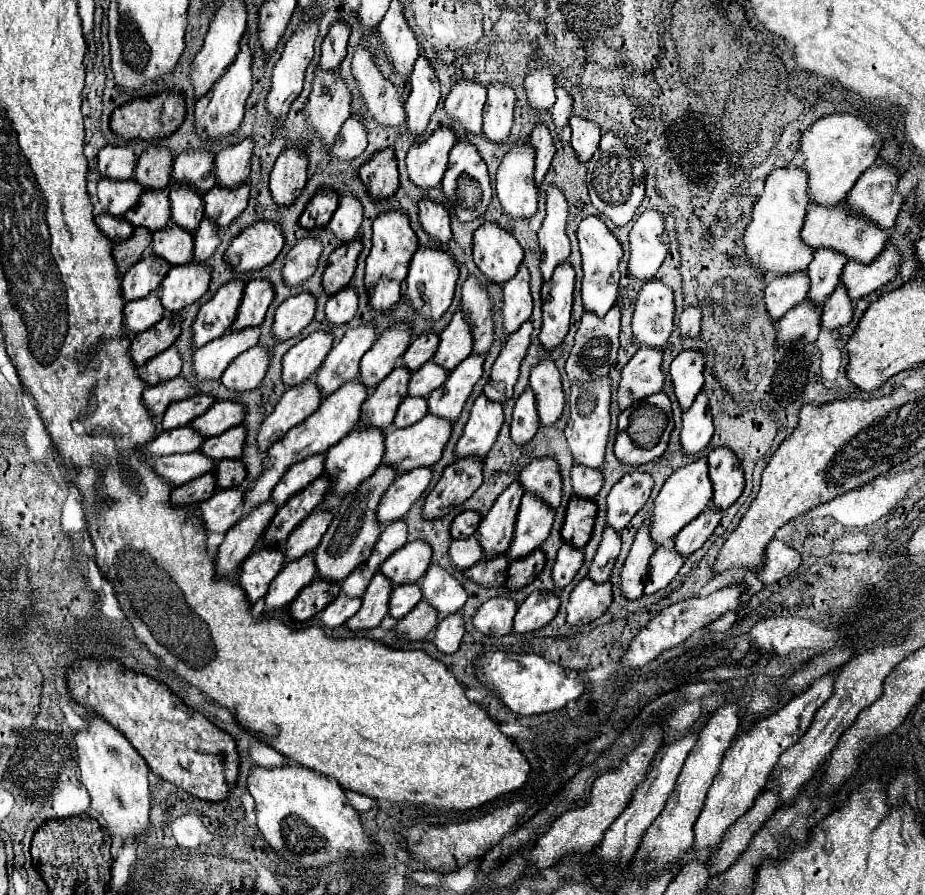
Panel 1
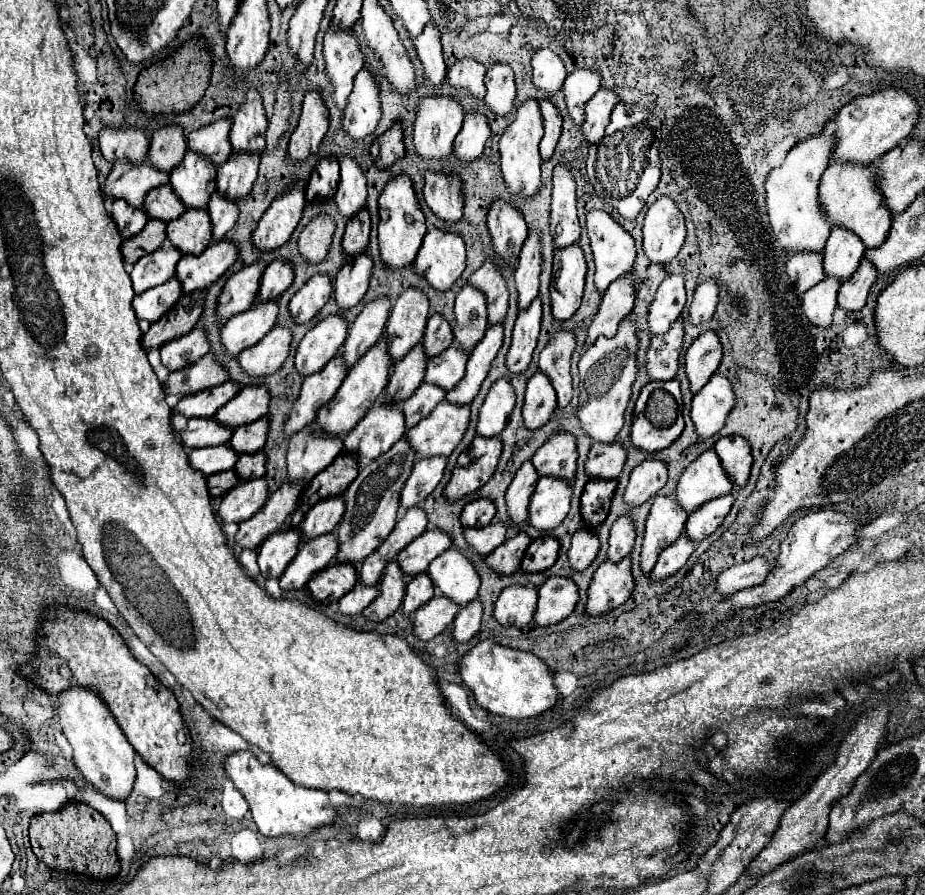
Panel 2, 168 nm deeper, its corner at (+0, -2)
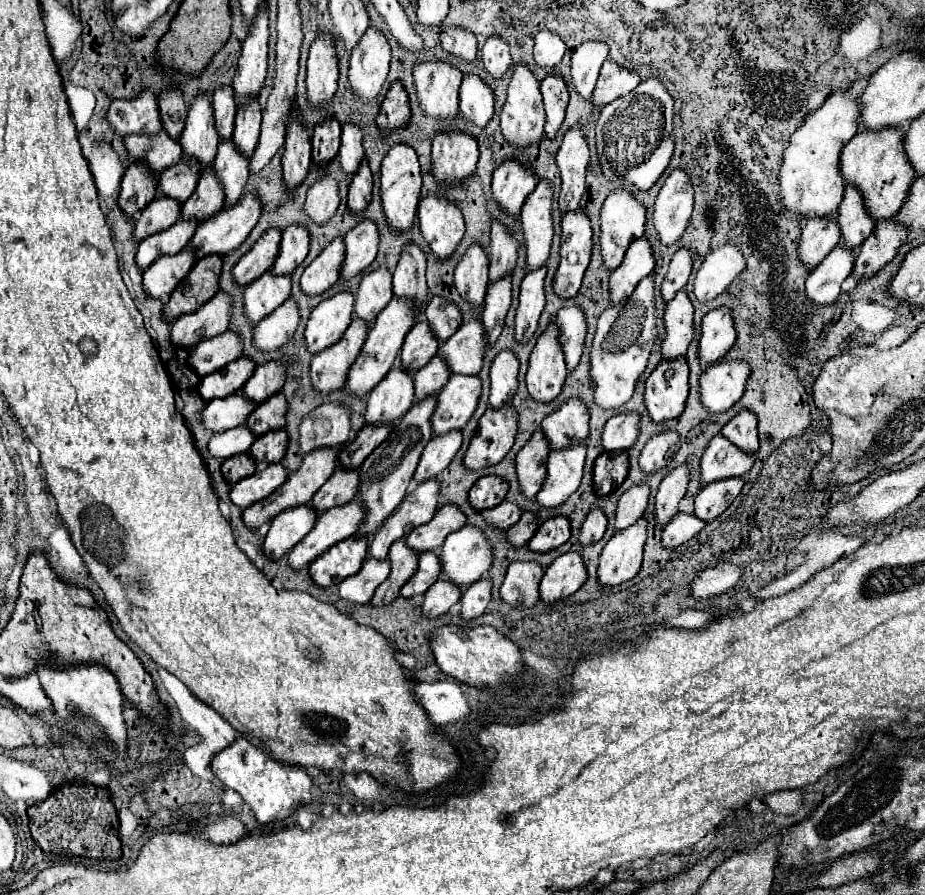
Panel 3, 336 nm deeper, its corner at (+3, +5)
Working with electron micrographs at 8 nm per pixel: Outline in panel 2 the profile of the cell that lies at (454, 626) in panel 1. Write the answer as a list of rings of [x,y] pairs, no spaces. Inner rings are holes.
[[[479,599],[461,607],[461,611],[453,621],[453,639],[459,643],[469,641],[481,629],[481,617],[483,617],[483,605]]]

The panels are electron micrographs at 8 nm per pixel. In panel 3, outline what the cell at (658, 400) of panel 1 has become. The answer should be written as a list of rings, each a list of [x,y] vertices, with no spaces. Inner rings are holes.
[[[682,358],[662,360],[656,370],[646,380],[644,406],[654,424],[674,420],[682,414],[688,396],[688,364]],[[672,370],[674,376],[666,380],[666,372]]]

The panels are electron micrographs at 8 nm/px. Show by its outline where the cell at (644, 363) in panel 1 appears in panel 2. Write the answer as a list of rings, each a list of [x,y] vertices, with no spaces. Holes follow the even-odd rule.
[[[677,319],[671,323],[667,333],[653,337],[647,351],[647,371],[651,379],[669,381],[677,375],[679,355],[683,351],[683,335],[683,319]]]

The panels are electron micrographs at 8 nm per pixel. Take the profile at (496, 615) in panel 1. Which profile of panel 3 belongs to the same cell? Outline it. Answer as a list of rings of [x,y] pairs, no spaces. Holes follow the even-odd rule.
[[[512,562],[508,566],[504,584],[500,586],[500,596],[510,606],[532,608],[540,602],[538,584],[544,576],[544,570],[536,562]]]

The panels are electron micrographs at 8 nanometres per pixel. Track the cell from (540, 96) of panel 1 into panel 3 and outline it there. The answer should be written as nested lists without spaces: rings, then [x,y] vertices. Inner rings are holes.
[[[538,32],[534,36],[534,62],[540,68],[552,70],[560,64],[566,52],[566,44],[554,32]]]

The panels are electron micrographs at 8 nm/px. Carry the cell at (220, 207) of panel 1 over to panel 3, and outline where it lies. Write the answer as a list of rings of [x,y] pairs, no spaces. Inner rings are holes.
[[[256,100],[250,102],[250,104],[246,104],[236,114],[236,128],[234,128],[234,134],[232,134],[232,142],[236,144],[236,148],[240,150],[240,154],[244,158],[248,158],[248,160],[254,154],[254,148],[258,144],[260,118],[262,118],[262,110],[260,110],[260,106],[258,106]]]

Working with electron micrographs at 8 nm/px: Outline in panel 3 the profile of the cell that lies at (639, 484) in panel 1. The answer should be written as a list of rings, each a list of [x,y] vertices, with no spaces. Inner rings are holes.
[[[668,430],[664,434],[654,436],[652,440],[648,440],[648,444],[640,452],[640,458],[638,458],[640,470],[644,474],[654,474],[654,472],[662,470],[668,464],[668,460],[678,452],[678,448],[680,448],[680,444],[678,444],[676,432]]]

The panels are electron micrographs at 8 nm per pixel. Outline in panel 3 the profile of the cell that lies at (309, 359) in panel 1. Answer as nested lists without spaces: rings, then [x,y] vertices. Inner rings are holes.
[[[348,292],[336,294],[320,302],[306,324],[306,348],[310,354],[318,354],[338,342],[352,322],[354,298]]]

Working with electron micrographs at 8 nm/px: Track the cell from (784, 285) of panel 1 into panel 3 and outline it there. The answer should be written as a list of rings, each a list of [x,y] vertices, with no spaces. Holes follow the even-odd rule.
[[[810,218],[798,240],[798,258],[808,268],[814,270],[830,250],[840,242],[840,230],[834,220],[828,218]]]

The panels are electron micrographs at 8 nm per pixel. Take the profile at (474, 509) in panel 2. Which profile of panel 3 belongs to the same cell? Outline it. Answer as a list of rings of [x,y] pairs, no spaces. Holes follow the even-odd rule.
[[[498,476],[480,478],[470,490],[470,506],[480,512],[494,508],[504,500],[506,490],[508,490],[508,484]]]

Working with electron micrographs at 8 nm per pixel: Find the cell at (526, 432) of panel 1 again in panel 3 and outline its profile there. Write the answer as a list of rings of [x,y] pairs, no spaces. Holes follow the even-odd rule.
[[[550,322],[546,332],[538,338],[526,372],[526,386],[536,402],[552,402],[564,384],[566,364],[558,344],[558,328]]]

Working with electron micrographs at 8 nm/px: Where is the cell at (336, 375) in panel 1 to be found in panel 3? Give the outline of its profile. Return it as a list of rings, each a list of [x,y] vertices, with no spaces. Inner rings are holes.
[[[378,268],[362,278],[354,300],[354,316],[372,326],[376,316],[388,306],[390,300],[392,300],[392,274],[386,268]]]

